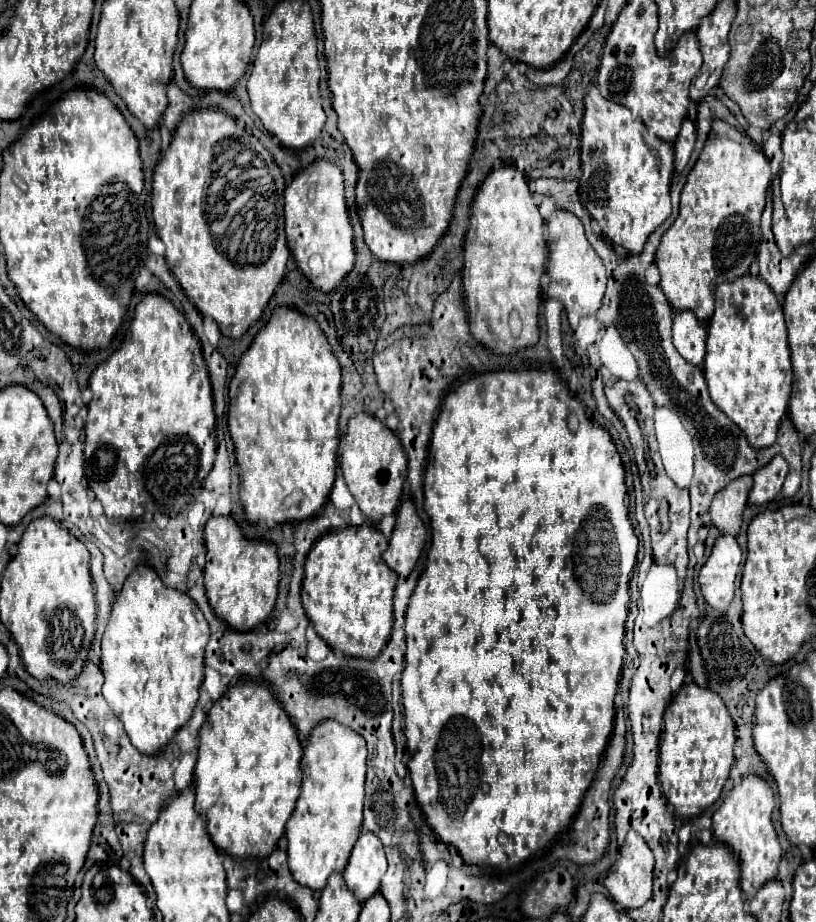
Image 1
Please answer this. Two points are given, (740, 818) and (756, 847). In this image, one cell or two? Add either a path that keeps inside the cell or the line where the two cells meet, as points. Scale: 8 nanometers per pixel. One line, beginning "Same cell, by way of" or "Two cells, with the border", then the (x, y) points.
Same cell, by way of (747, 837)

